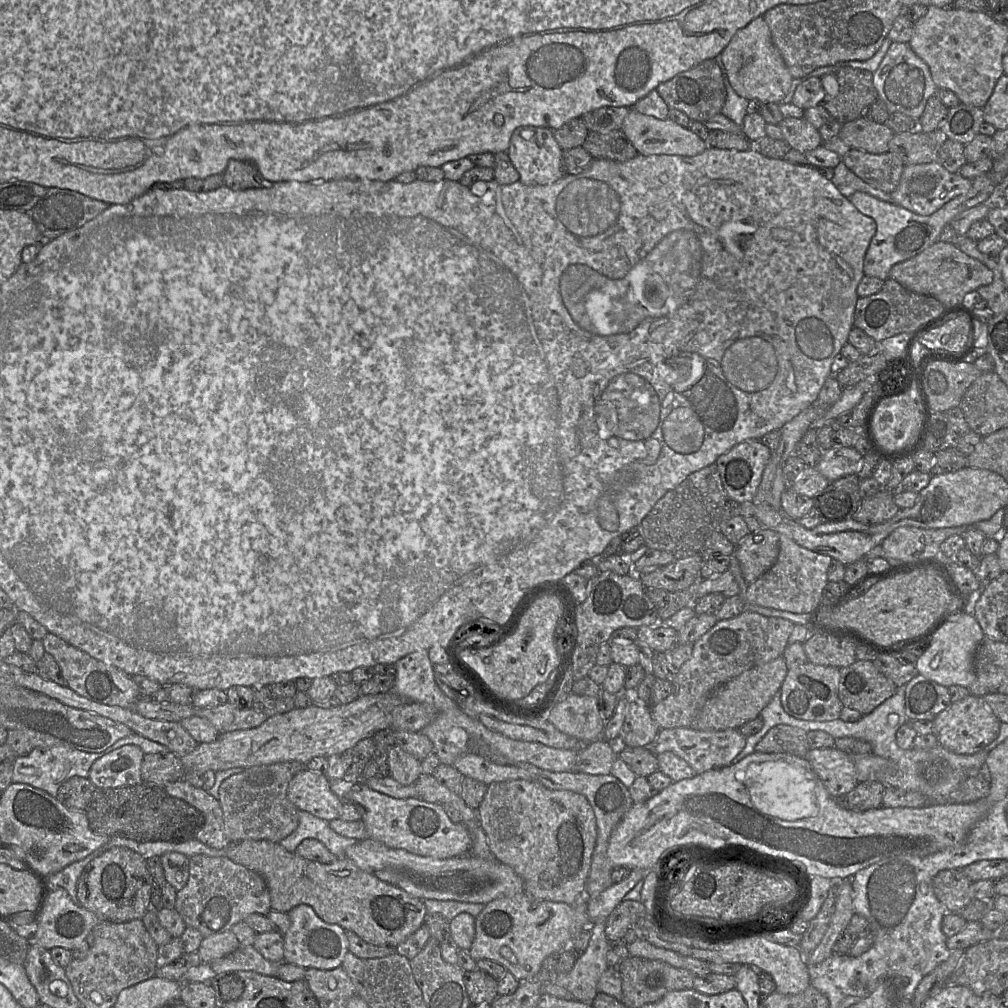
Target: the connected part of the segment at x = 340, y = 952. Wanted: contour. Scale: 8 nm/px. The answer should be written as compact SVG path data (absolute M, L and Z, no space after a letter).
M306 904L294 907L287 914L291 924L283 935L284 962L292 963L304 969L330 970L341 966L346 953L349 951L348 939L342 927L324 922Z

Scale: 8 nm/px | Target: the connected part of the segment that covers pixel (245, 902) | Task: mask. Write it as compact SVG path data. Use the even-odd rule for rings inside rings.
M202 854L189 857L189 878L176 894L174 909L186 927L197 929L203 937L231 930L248 915L267 915L271 910L270 894L264 878L227 856L211 857Z

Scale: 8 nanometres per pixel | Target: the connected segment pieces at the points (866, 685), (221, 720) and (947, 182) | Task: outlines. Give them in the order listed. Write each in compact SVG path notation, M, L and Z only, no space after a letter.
M856 660L850 666L840 668L838 697L844 707L870 714L885 700L895 694L896 685L874 665L873 661Z
M230 702L214 708L196 709L195 716L207 719L220 734L256 728L269 718L253 708L237 708Z
M940 162L909 164L904 167L897 188L890 194L894 204L899 205L913 213L927 216L940 209L944 204L956 196L967 193L972 188L972 180L973 179L964 178L959 174L959 172L949 172Z

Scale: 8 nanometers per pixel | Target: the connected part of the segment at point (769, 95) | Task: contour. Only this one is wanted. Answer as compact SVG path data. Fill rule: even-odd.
M763 16L739 29L721 52L722 70L736 93L747 100L781 103L794 77L772 41L769 25Z

